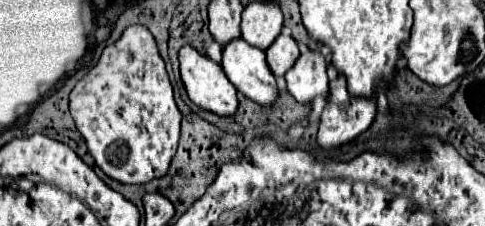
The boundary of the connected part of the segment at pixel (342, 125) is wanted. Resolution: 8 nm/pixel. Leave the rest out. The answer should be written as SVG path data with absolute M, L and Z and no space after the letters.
M339 75L329 83L329 97L317 133L319 145L323 149L333 149L341 143L349 143L373 123L375 111L377 99L355 99L347 91L347 81Z

